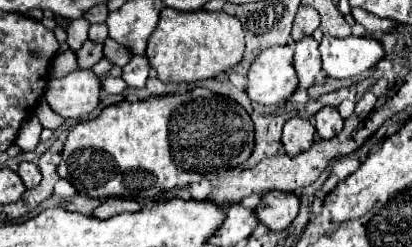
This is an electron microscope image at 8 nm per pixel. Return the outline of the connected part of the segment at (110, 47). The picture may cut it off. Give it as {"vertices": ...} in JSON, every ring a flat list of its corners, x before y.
{"vertices":[[107,38,103,44,103,58,109,60,113,66,125,66,127,60,131,60,131,52,115,40]]}

